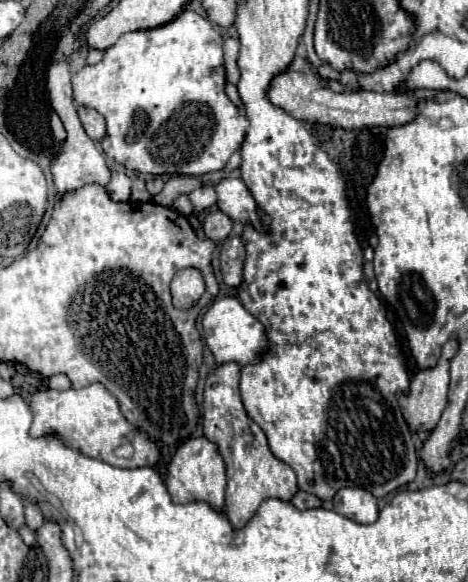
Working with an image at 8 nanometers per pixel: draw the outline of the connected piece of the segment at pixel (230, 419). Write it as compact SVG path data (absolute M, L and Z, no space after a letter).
M234 362L216 366L214 372L206 378L204 386L202 418L204 436L218 444L220 454L226 462L226 516L234 524L234 528L242 528L258 510L262 500L280 498L290 500L296 490L296 474L294 470L278 460L266 442L266 434L262 428L248 416L240 398L240 366Z

